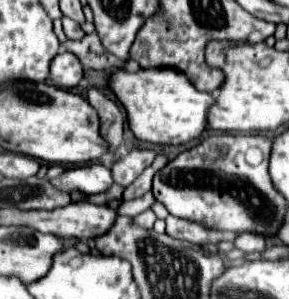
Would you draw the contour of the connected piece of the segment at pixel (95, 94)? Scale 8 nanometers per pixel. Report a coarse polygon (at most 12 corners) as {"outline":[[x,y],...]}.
{"outline":[[97,85],[87,99],[101,117],[111,153],[123,143],[125,117]]}

